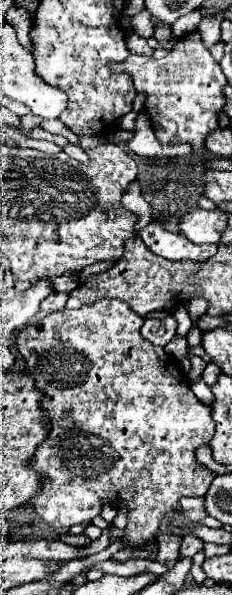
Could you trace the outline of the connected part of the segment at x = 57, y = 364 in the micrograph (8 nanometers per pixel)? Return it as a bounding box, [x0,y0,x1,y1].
[17,298,215,562]

